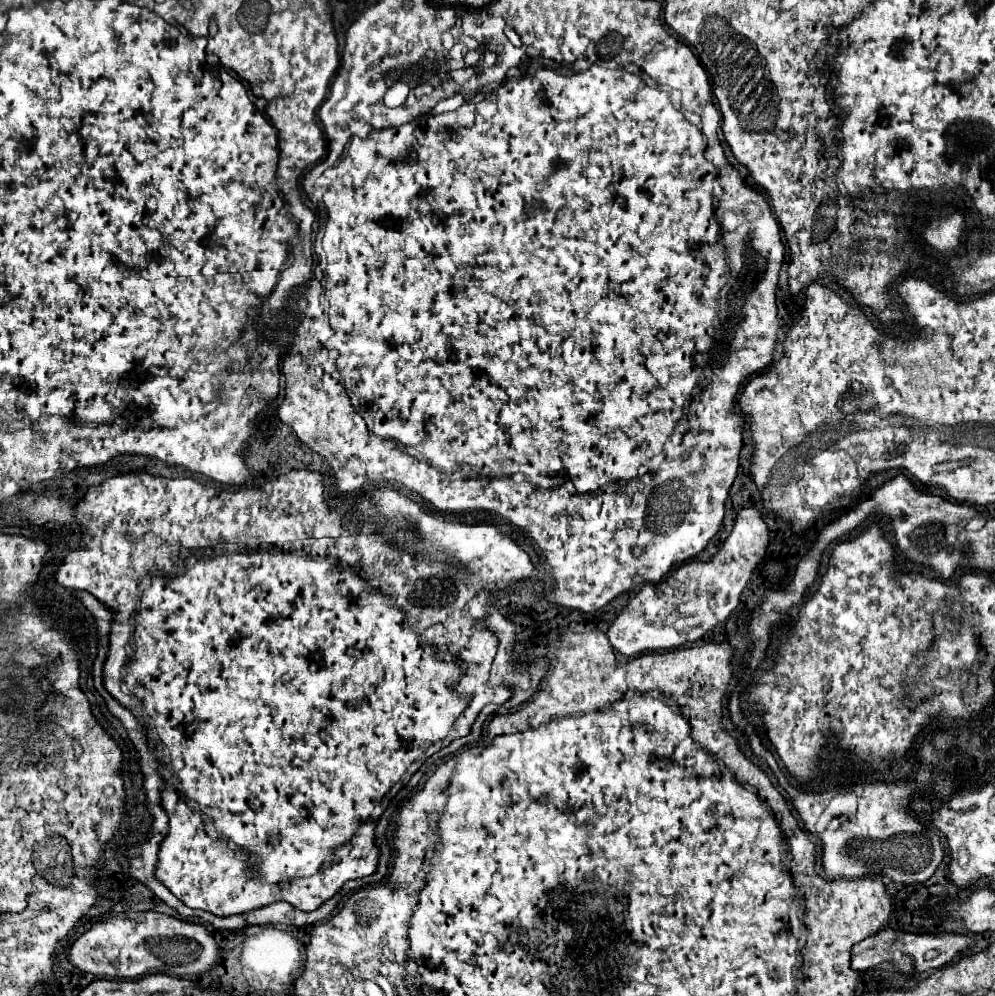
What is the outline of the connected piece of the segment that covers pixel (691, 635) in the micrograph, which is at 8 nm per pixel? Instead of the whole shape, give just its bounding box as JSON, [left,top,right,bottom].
[608,508,768,656]

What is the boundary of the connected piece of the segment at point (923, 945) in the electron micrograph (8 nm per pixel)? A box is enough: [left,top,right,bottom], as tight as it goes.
[852,928,974,974]

